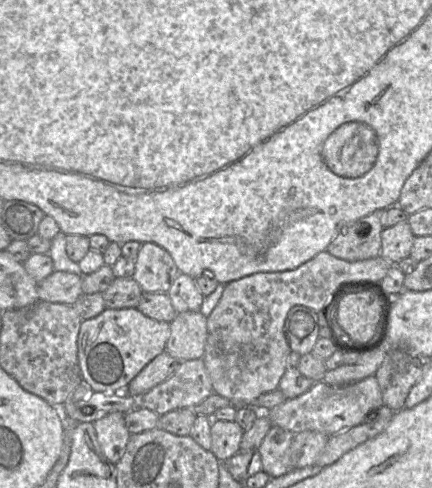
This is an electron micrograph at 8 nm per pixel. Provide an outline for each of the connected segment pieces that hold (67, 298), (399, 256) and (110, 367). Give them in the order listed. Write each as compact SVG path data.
M53 272L37 286L38 300L74 305L82 292L82 277L69 272Z
M408 221L384 228L381 233L381 255L392 264L398 264L411 254L415 235Z
M106 308L98 316L83 320L77 339L82 384L92 392L123 392L146 365L162 352L166 352L169 337L170 323L151 319L136 308Z

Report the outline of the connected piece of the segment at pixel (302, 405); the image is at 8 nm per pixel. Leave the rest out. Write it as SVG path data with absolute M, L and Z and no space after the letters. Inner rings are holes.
M373 375L358 382L341 386L330 386L323 381L316 382L304 394L287 399L269 411L260 413L265 413L273 426L281 427L294 434L315 431L332 436L363 423L382 405L382 392L375 375Z

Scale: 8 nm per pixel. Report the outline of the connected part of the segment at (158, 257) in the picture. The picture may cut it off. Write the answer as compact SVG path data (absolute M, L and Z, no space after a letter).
M141 243L133 279L142 292L168 293L179 270L170 254L154 243Z

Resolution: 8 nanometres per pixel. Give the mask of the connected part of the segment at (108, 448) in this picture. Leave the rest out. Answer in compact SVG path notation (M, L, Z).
M113 412L93 422L100 448L113 464L125 453L131 435L125 425L125 414Z

